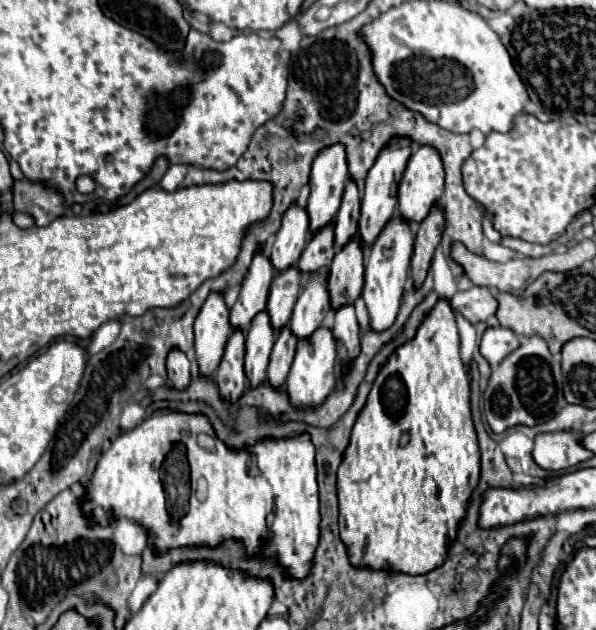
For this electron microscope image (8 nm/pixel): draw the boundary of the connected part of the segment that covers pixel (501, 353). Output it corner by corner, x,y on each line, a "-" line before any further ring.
491,327
485,331
481,339
481,355
491,363
491,367
497,367
509,351
515,351
521,345
517,335
511,329
505,327

